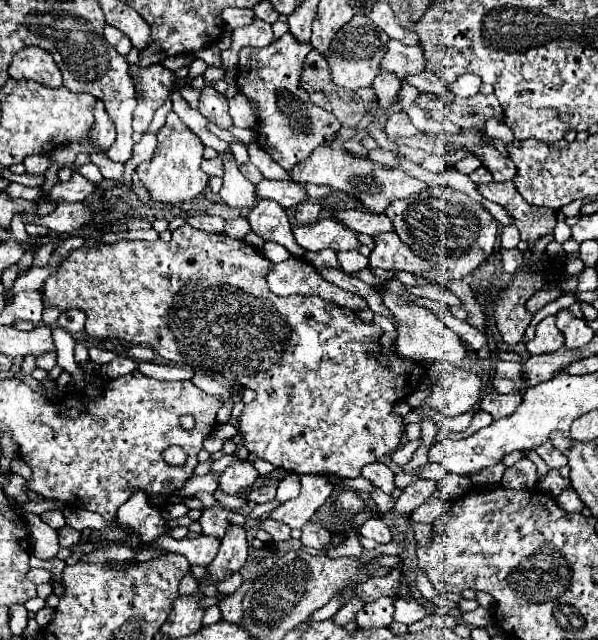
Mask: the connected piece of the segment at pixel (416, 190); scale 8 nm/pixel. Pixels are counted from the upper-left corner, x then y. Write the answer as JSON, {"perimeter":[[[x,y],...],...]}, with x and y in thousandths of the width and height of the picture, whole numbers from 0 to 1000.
{"perimeter":[[[532,228],[532,234],[525,234],[525,241],[518,241],[508,253],[502,253],[498,259],[492,259],[485,266],[485,275],[495,284],[525,284],[535,291],[552,291],[562,300],[585,303],[622,334],[639,334],[652,322],[652,316],[672,313],[686,303],[702,303],[706,297],[716,294],[712,284],[686,275],[682,269],[676,269],[669,263],[642,266],[639,256],[632,256],[619,247],[599,247],[575,231],[559,234],[555,228]]]}

